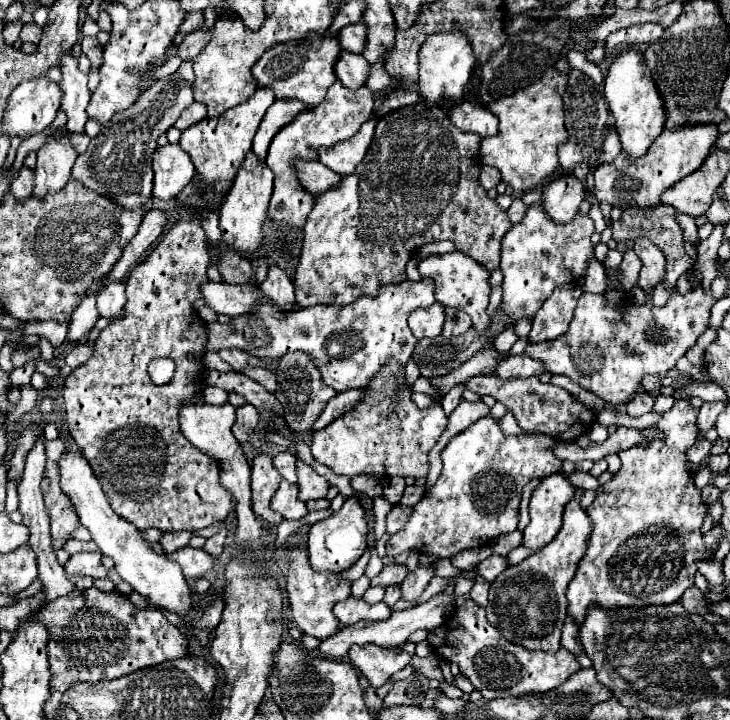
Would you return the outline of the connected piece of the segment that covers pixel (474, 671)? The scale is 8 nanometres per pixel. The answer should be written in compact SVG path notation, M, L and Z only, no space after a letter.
M467 600L461 606L457 606L439 628L429 632L427 644L431 646L433 654L437 650L437 654L443 660L455 662L461 674L471 680L475 690L479 690L485 700L521 696L529 692L549 692L563 684L571 674L581 670L575 656L565 648L559 648L559 652L555 654L543 650L531 652L523 646L505 640L489 624L485 608L477 606L473 600Z

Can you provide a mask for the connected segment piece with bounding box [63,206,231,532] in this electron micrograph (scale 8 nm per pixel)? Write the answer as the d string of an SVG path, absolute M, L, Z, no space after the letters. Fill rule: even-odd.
M177 206L179 222L165 234L157 248L137 264L137 268L127 276L127 302L123 316L113 320L95 340L91 358L75 368L63 388L65 414L69 432L81 448L81 454L91 464L103 492L113 508L113 512L127 522L135 524L139 530L159 528L167 530L189 530L195 532L205 526L213 526L227 518L231 510L231 496L219 484L217 462L207 454L197 452L193 444L185 440L179 428L179 406L185 400L201 400L193 376L205 370L203 364L197 364L187 358L189 352L203 354L203 344L207 344L205 322L193 310L193 302L199 298L199 284L207 280L207 238L199 224L199 214L191 208ZM167 356L175 362L175 376L169 384L157 386L151 382L147 366L153 358Z

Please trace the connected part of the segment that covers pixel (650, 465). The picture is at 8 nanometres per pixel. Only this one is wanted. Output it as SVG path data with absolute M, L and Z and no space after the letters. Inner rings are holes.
M677 398L675 404L673 404L673 408L671 408L669 412L665 412L665 414L657 420L657 424L655 424L653 428L643 430L643 436L647 438L645 442L637 444L635 448L629 448L627 452L619 452L619 458L621 458L621 468L619 468L619 472L613 476L611 482L607 482L607 484L601 486L601 492L597 492L593 504L587 506L587 514L589 514L589 518L593 520L595 528L593 528L591 538L589 538L589 548L587 548L585 556L583 556L581 562L579 562L577 574L575 574L575 578L571 580L571 584L569 584L569 588L567 588L569 616L573 616L577 624L583 622L583 618L585 618L585 614L587 614L587 608L589 608L591 604L597 604L597 606L601 606L601 608L643 606L643 604L671 604L671 602L677 602L677 600L683 596L683 592L695 584L695 582L693 582L695 572L697 572L695 562L707 558L707 552L709 552L709 548L707 548L705 542L703 542L703 532L701 532L703 520L705 520L705 516L707 516L707 506L703 504L701 490L695 486L695 478L693 478L693 474L691 474L689 468L687 468L687 456L685 456L687 448L693 446L693 444L697 442L697 432L699 432L699 430L697 430L697 424L695 424L695 422L697 422L697 410L689 404L689 400ZM657 430L663 432L663 438L657 438Z

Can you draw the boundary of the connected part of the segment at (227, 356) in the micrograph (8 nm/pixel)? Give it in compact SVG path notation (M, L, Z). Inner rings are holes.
M219 350L219 356L221 356L223 362L231 364L237 372L241 372L247 366L247 360L249 360L249 354L243 352L243 350Z

